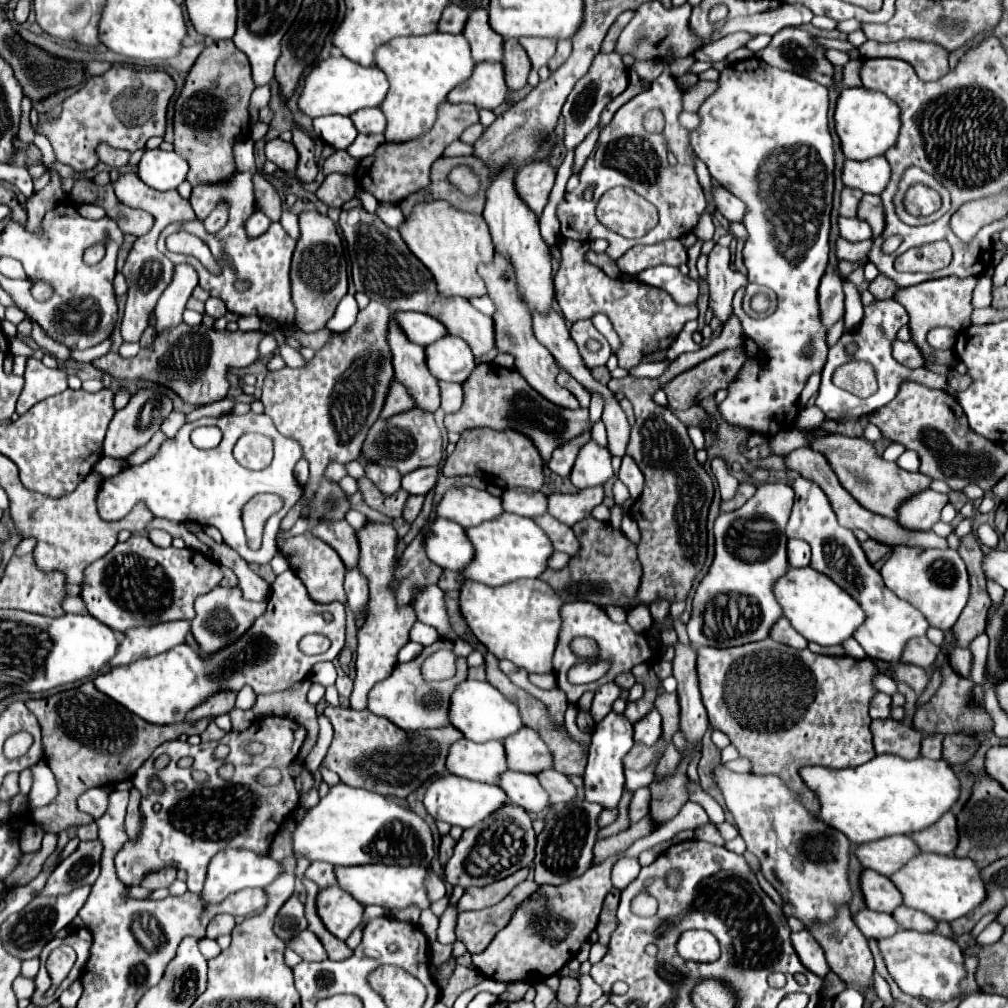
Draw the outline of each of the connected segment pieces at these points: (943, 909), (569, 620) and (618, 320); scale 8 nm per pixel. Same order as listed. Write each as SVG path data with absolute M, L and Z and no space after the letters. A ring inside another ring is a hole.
M918 853L904 867L892 873L890 881L898 887L902 895L902 903L906 907L924 911L936 921L954 921L962 915L968 915L984 899L980 869L974 867L972 859L960 859L954 855Z
M586 601L564 603L564 605L560 607L560 619L562 619L562 625L560 625L558 645L556 645L556 653L554 653L554 673L556 673L556 677L558 677L558 687L566 693L570 705L578 705L578 699L582 697L582 693L586 693L586 691L596 691L600 685L614 681L614 677L616 677L618 673L630 671L634 665L654 659L654 651L650 649L650 645L648 645L648 641L644 639L642 633L634 633L628 623L622 623L622 625L620 625L620 623L610 621L610 617L606 615L606 611L604 611L602 607L598 607L598 605L594 605L594 603L586 603ZM574 637L592 637L592 639L596 639L600 661L608 661L608 663L610 663L610 671L608 671L602 679L598 679L598 681L594 681L594 683L588 683L588 685L572 685L572 683L568 681L568 669L582 661L582 659L578 659L578 657L570 651L570 641L572 641Z
M560 241L562 261L554 275L556 301L570 323L588 319L596 313L604 313L610 319L622 339L622 349L618 351L620 367L630 369L638 365L644 355L666 351L682 331L684 323L698 319L698 307L678 307L662 289L650 287L638 279L610 279L602 269L586 261L586 249L588 243L584 241Z

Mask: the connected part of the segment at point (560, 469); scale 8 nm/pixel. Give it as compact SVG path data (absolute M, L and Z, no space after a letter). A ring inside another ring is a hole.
M584 433L584 435L576 437L576 439L570 439L570 441L566 441L562 447L554 449L552 459L548 461L550 471L554 471L554 473L560 475L560 477L568 477L570 471L572 471L574 457L576 457L576 453L578 453L578 447L580 447L582 443L586 443L586 439L590 439L590 433Z

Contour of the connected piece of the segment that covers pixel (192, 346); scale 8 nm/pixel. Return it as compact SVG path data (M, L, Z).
M186 323L170 329L164 335L158 335L154 341L152 351L140 351L136 357L122 359L118 353L108 353L92 365L104 373L114 375L118 381L138 381L144 379L152 385L164 385L176 391L184 401L192 405L208 405L220 399L208 397L222 397L228 391L228 371L230 369L244 369L256 361L258 343L262 341L262 331L216 331L204 325L190 327Z

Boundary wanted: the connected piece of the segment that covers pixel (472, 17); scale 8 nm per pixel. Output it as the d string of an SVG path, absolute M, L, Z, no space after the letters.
M478 9L468 15L462 35L468 39L472 49L472 59L480 61L502 61L502 43L504 39L490 27L488 11Z

